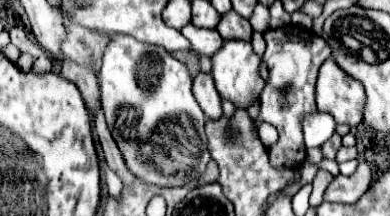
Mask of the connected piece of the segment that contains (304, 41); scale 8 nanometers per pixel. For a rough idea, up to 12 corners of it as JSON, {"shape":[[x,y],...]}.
{"shape":[[269,29],[259,119],[279,131],[275,169],[305,161],[301,117],[315,111],[327,41]]}

